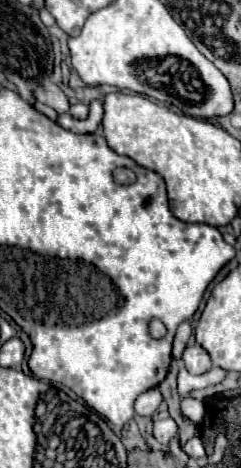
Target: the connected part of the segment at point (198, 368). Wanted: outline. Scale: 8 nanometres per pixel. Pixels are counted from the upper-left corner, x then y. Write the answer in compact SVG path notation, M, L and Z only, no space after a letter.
M197 343L185 347L185 351L183 351L183 363L185 363L187 371L193 373L193 375L201 375L201 373L205 373L205 371L211 369L209 353L201 345L197 345Z

